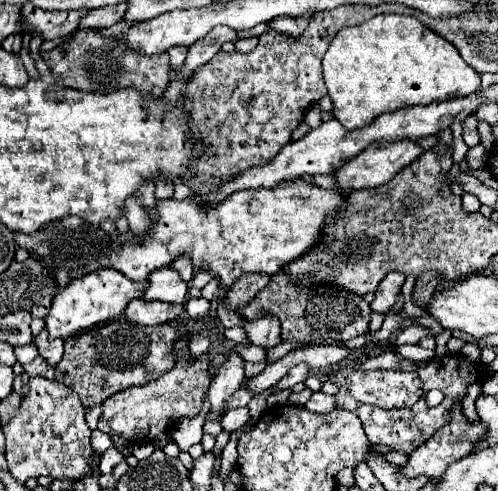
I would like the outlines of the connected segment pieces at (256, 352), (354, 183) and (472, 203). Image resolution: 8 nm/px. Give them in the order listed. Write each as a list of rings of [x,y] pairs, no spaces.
[[[244,346],[244,348],[238,348],[238,352],[242,354],[242,358],[246,362],[264,362],[264,348],[260,346]]]
[[[402,140],[402,142],[376,142],[370,144],[366,150],[362,150],[358,156],[348,160],[348,164],[342,164],[334,178],[336,178],[336,190],[360,190],[360,188],[378,188],[380,184],[392,180],[404,166],[408,166],[412,160],[416,160],[424,152],[420,146],[416,146],[412,140]]]
[[[462,194],[462,208],[464,212],[472,214],[472,212],[478,212],[480,210],[480,200],[474,196],[474,194]]]

